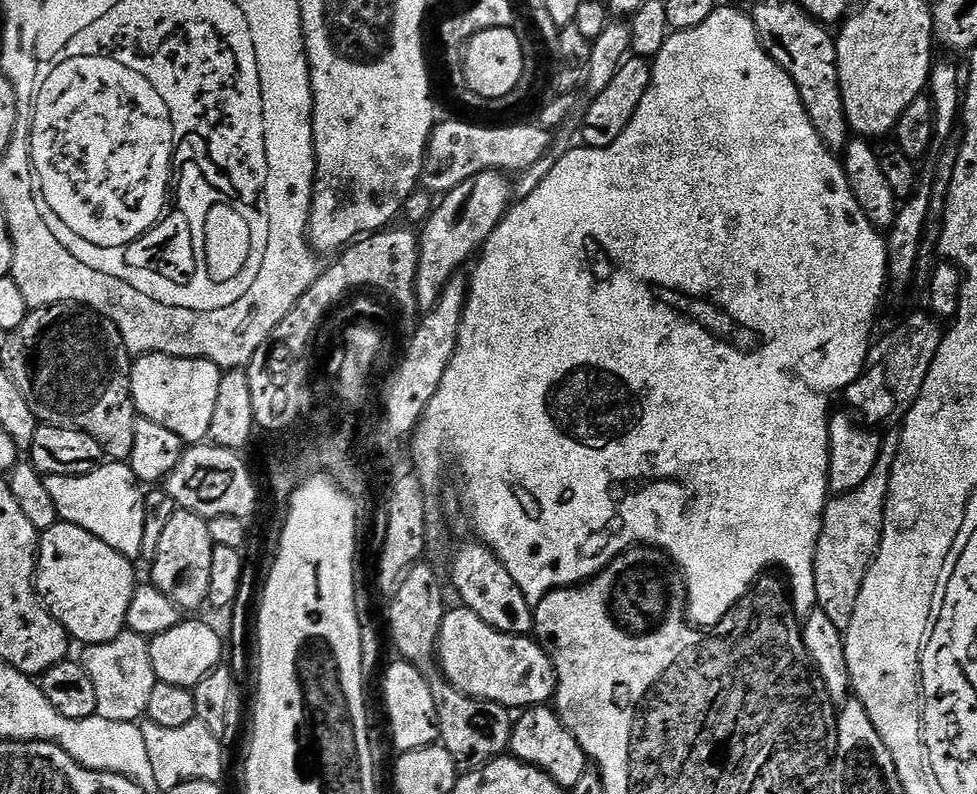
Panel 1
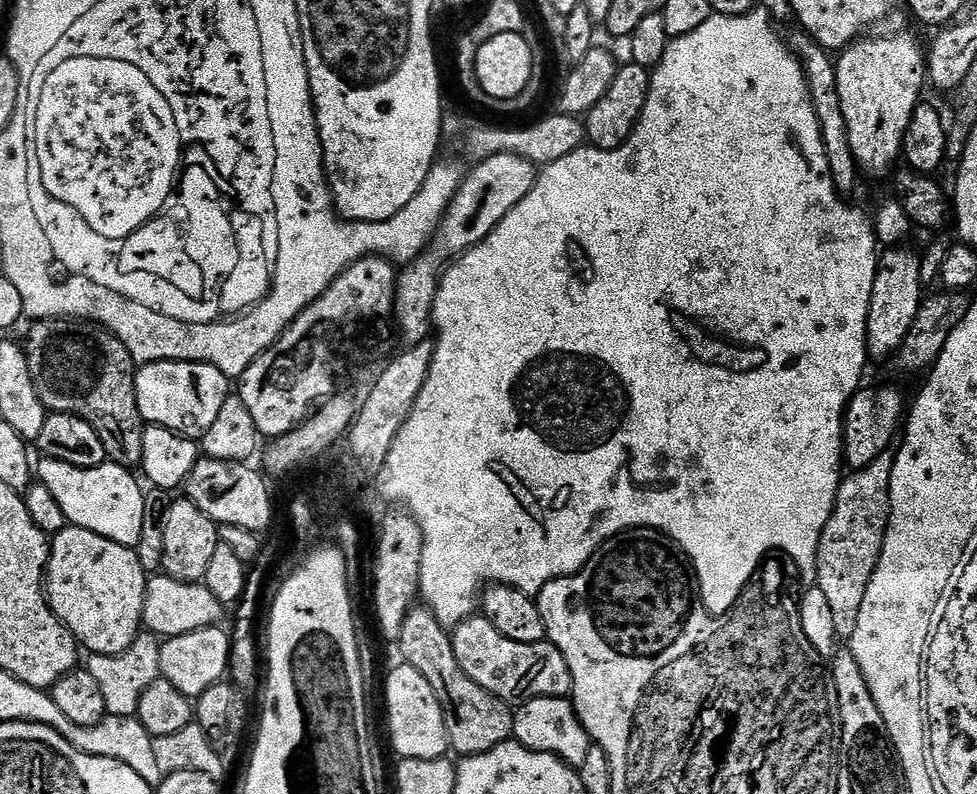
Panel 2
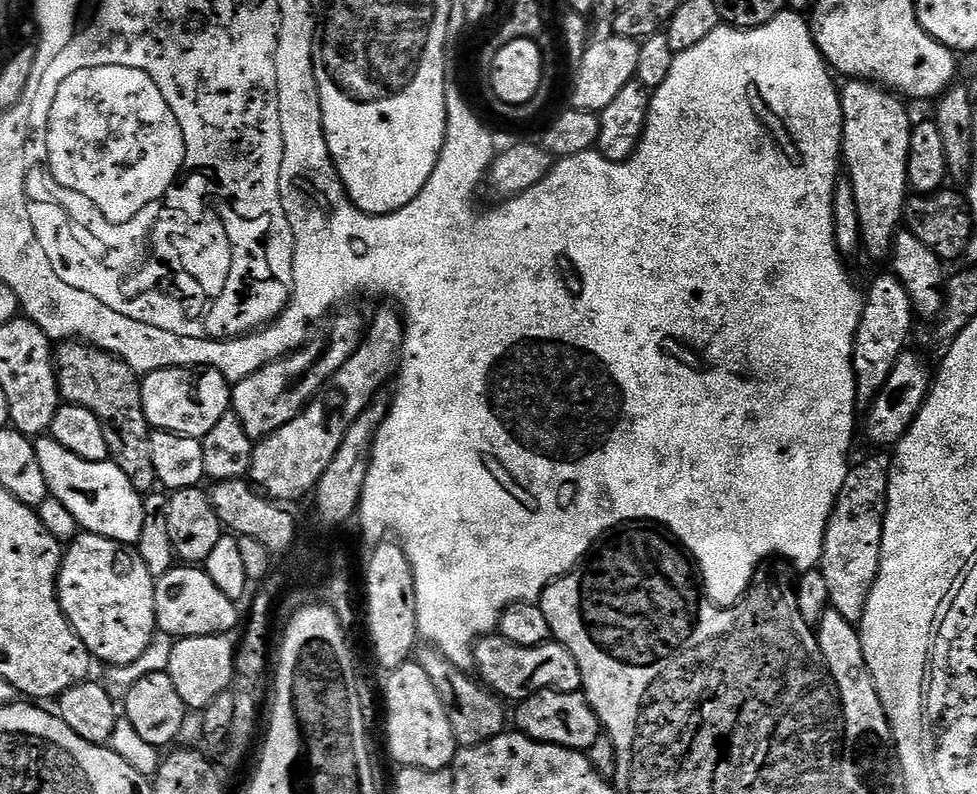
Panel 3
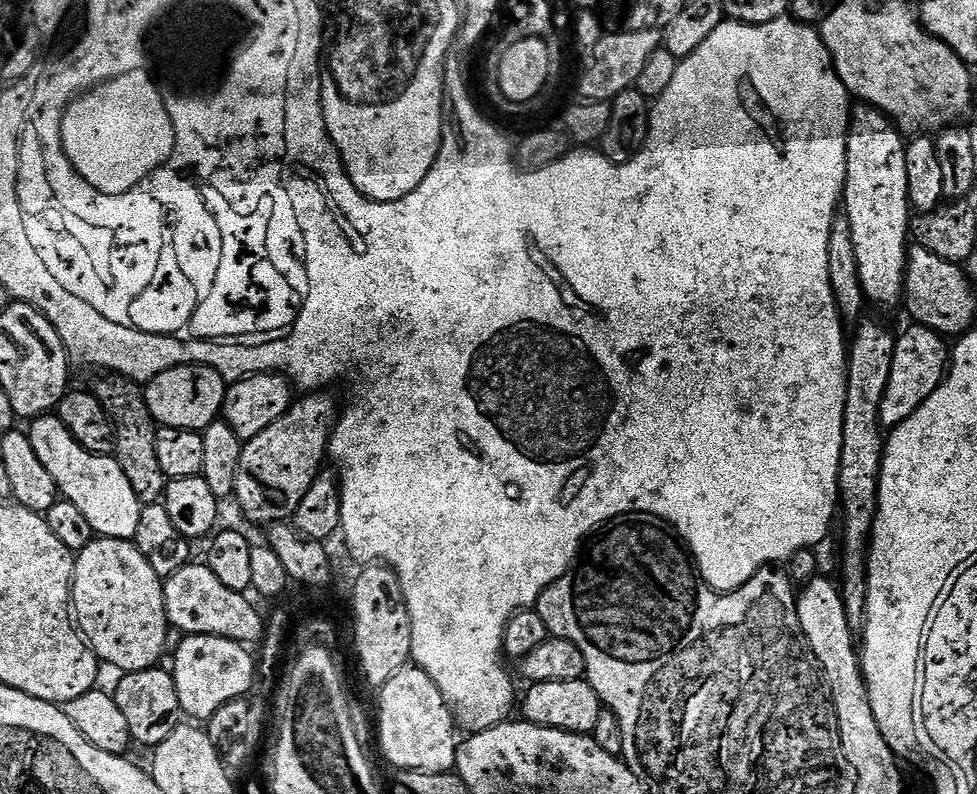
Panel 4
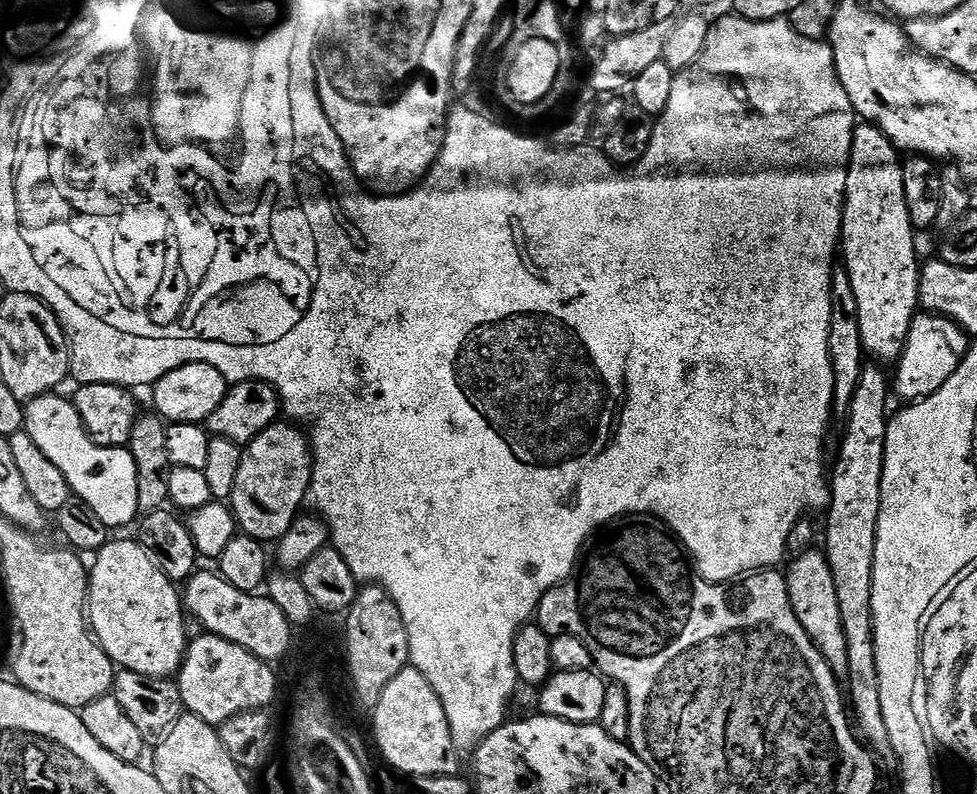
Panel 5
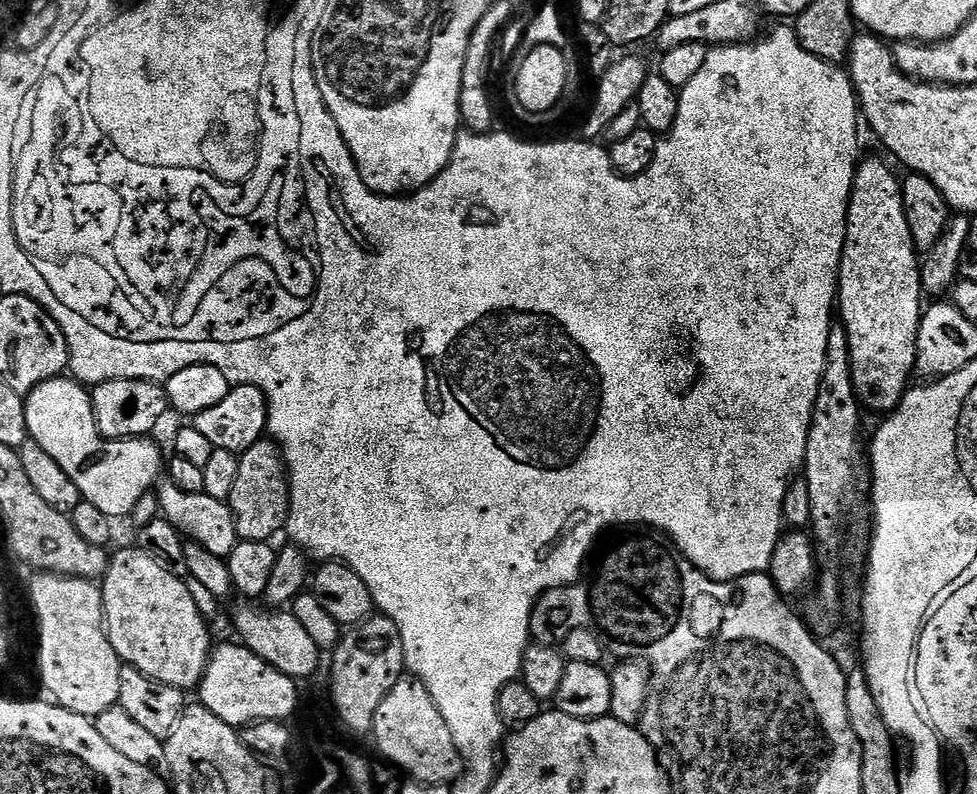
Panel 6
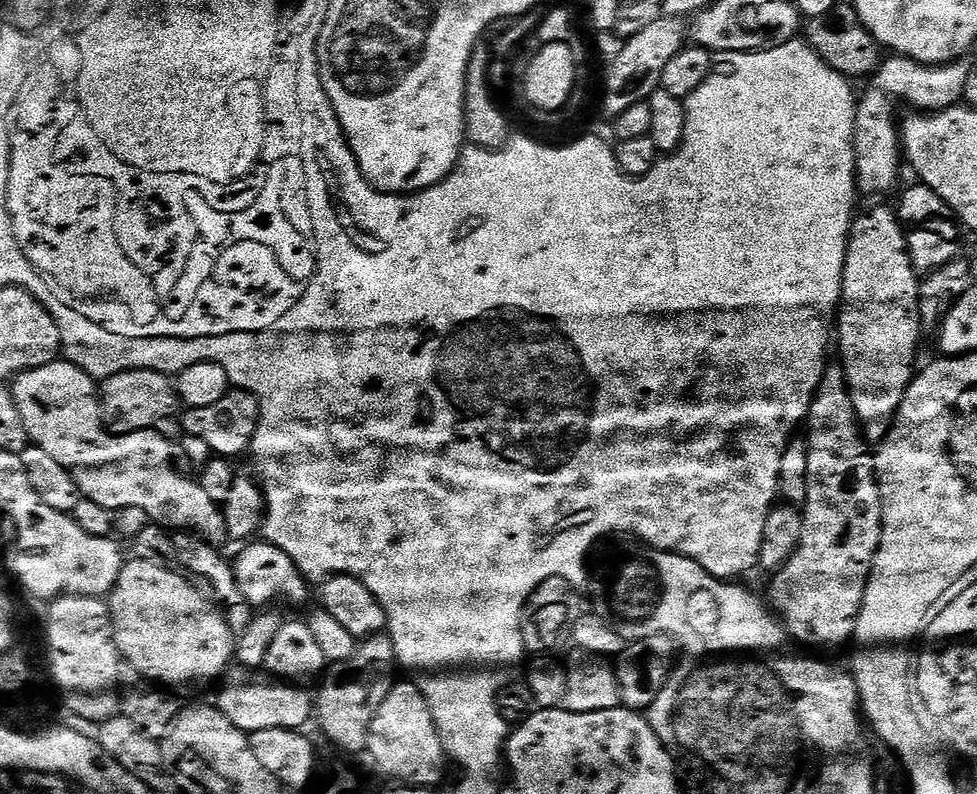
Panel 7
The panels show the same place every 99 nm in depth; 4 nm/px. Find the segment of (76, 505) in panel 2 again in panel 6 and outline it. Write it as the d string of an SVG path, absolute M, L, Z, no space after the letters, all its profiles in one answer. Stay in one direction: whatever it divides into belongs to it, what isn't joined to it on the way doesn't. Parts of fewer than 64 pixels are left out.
M57 378L42 382L28 393L24 401L26 410L26 426L30 439L38 442L66 474L78 486L81 497L90 501L102 514L109 518L116 516L127 517L134 510L134 502L142 498L147 492L153 491L157 486L156 479L162 476L165 467L165 457L160 457L160 448L152 441L152 438L133 438L131 440L108 440L100 435L94 422L94 410L92 409L92 398L89 389L85 385L72 378Z

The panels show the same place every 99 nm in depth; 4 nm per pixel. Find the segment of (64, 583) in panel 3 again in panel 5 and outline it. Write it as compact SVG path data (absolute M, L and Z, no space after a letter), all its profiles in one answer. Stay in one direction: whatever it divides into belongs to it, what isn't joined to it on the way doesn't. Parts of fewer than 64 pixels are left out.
M109 539L100 547L91 561L88 574L88 603L86 620L97 644L104 649L112 663L121 669L146 674L147 676L175 677L184 662L184 654L190 643L190 635L184 630L186 609L182 603L181 593L177 585L150 558L146 558L146 550L135 540Z

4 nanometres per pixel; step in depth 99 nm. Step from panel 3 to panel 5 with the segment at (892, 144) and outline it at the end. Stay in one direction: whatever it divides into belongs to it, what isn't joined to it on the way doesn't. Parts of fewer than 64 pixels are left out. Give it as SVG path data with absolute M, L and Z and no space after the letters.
M857 123L852 135L852 153L848 159L844 195L844 222L840 225L840 234L842 267L850 274L850 286L854 286L854 298L858 298L858 330L862 330L862 346L871 359L872 356L876 359L873 361L884 366L895 365L906 346L912 319L918 315L920 308L922 264L921 261L916 261L917 233L910 222L910 210L906 210L901 153L875 124Z

